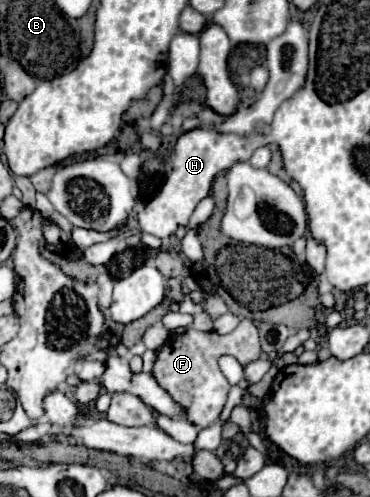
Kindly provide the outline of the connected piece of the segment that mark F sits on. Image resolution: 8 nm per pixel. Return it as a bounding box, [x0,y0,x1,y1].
[152,320,262,428]

